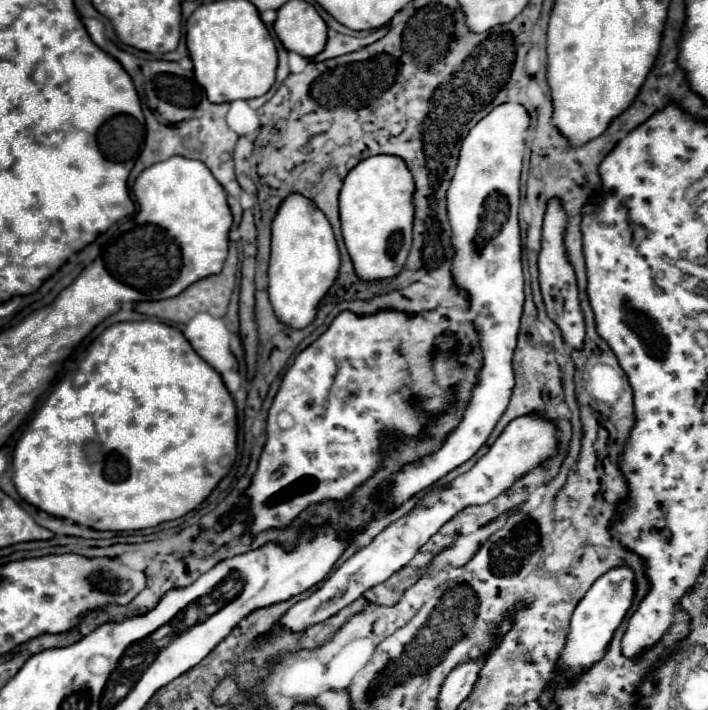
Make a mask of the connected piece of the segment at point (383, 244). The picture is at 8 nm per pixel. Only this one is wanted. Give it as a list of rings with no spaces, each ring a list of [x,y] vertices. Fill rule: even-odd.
[[[375,155],[353,167],[339,195],[339,215],[345,247],[361,281],[395,277],[411,249],[413,229],[413,177],[401,157]]]

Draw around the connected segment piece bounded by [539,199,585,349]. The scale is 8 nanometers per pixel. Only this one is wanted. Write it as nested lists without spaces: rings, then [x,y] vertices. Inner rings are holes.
[[[551,199],[547,205],[545,221],[543,221],[543,249],[539,255],[539,283],[541,283],[541,293],[543,293],[545,307],[547,307],[547,315],[561,329],[563,341],[573,349],[583,349],[585,321],[583,321],[583,313],[579,307],[575,273],[573,273],[571,263],[565,257],[565,245],[563,245],[565,225],[567,225],[567,215],[565,215],[559,199]]]

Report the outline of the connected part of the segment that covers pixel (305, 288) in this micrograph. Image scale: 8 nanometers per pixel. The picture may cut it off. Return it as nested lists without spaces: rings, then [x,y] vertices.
[[[289,195],[271,225],[269,301],[275,315],[291,329],[305,329],[339,273],[339,249],[327,217],[303,195]]]

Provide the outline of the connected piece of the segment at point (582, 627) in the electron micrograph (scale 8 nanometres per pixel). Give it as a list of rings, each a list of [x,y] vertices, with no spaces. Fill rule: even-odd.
[[[625,565],[607,571],[605,575],[601,575],[591,585],[591,589],[585,593],[585,597],[577,603],[577,607],[573,611],[565,647],[563,647],[563,651],[561,651],[561,655],[555,663],[553,685],[557,685],[557,683],[575,683],[583,673],[587,673],[587,669],[591,669],[591,665],[601,661],[615,629],[621,625],[627,609],[631,607],[633,593],[635,593],[633,571]]]

